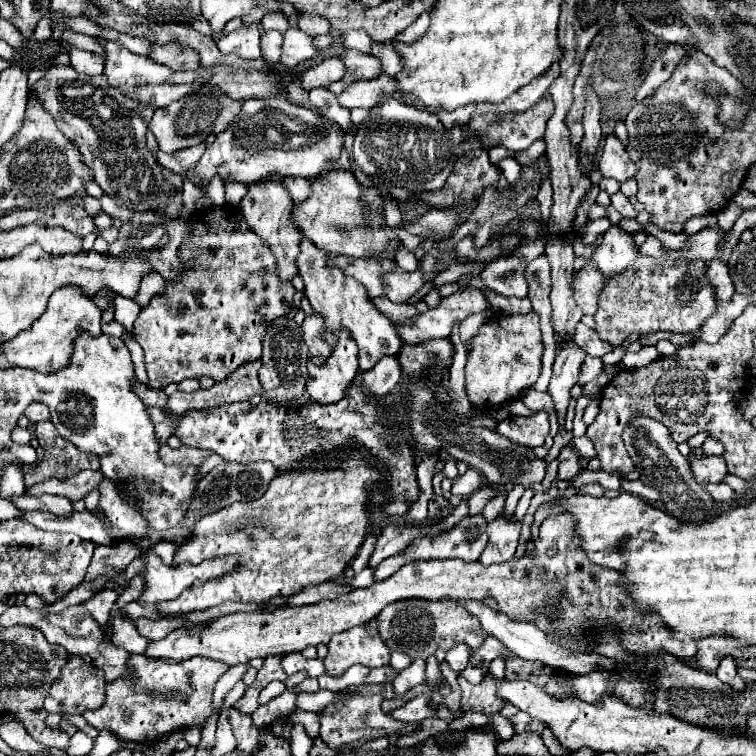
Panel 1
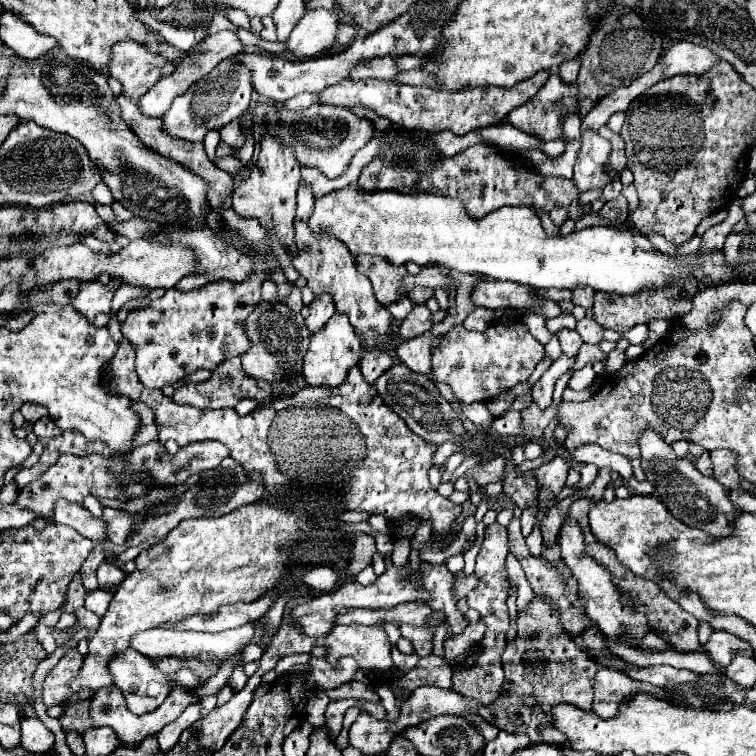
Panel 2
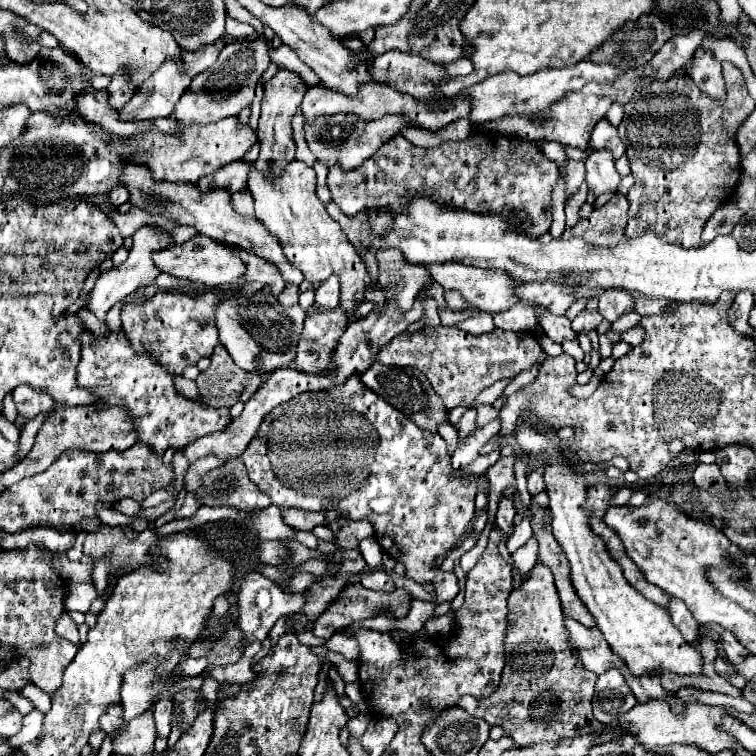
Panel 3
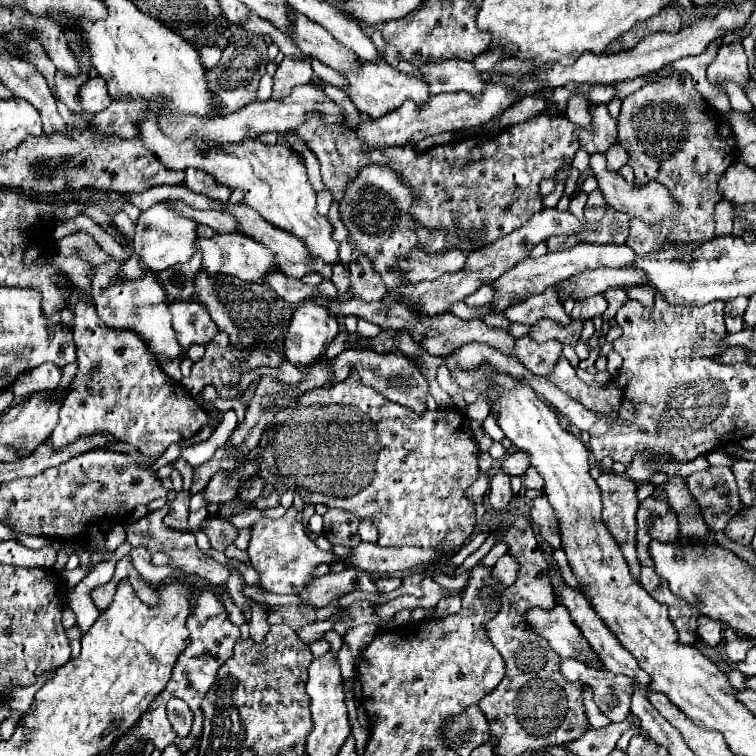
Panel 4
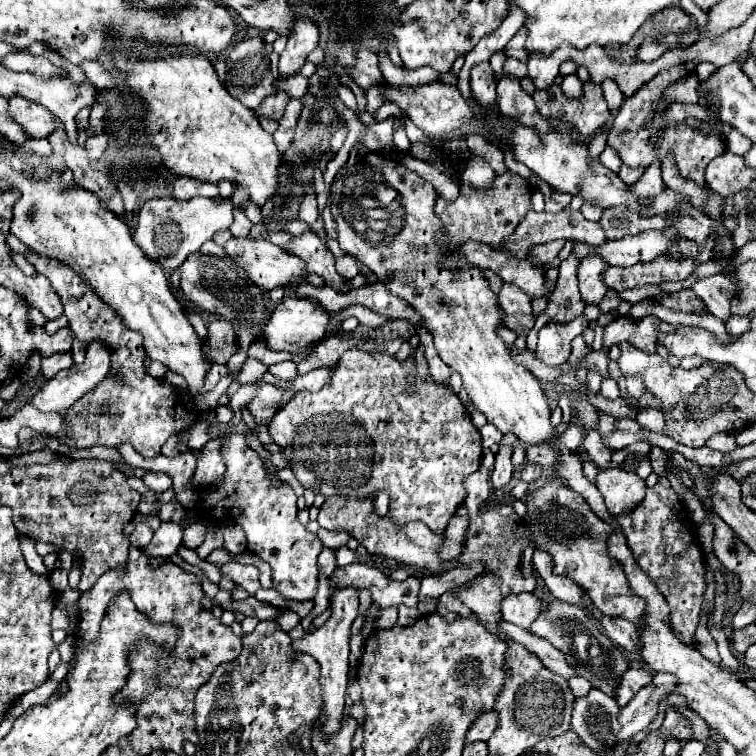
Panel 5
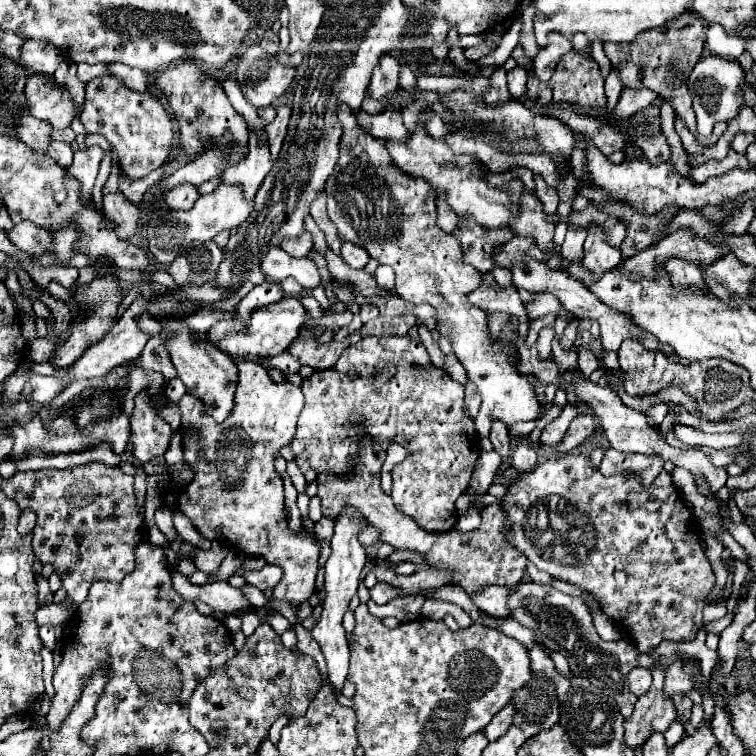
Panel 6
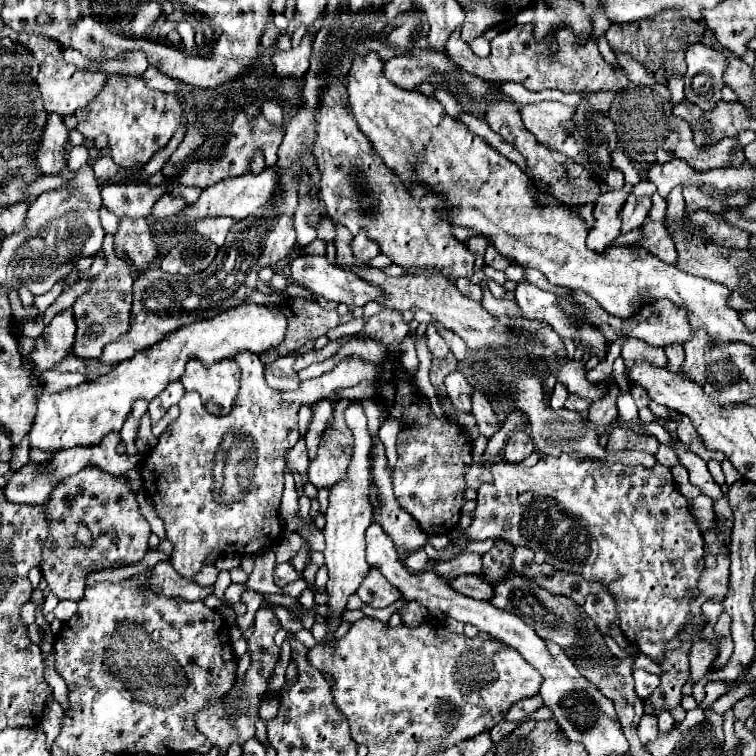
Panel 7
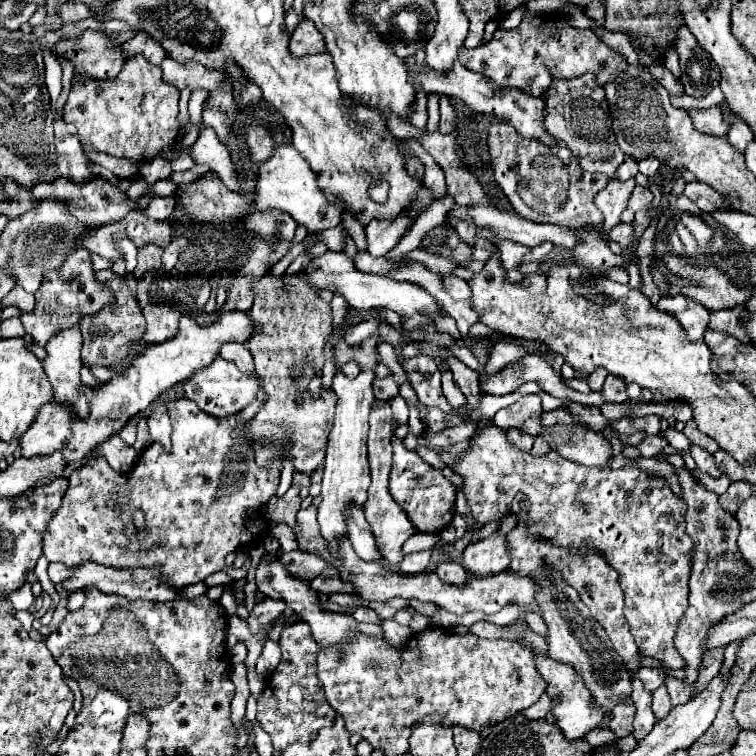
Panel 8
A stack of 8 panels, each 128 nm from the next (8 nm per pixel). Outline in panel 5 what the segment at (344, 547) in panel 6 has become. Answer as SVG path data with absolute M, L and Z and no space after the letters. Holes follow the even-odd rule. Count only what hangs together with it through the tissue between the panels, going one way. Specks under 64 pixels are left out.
M354 588L336 590L336 592L332 592L330 600L332 600L332 616L328 618L328 622L324 626L320 626L320 630L304 634L302 640L294 640L296 648L300 648L300 652L310 654L320 664L322 716L324 716L322 732L326 736L336 734L340 730L342 720L344 720L342 708L344 708L344 692L346 692L346 684L348 684L348 652L350 652L348 632L350 632L350 626L358 614L358 592Z

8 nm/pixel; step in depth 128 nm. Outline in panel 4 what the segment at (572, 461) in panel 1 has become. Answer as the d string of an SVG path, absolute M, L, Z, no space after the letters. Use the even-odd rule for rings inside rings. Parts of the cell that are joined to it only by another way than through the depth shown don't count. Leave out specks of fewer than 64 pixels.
M528 468L528 470L526 470L526 474L524 474L524 486L526 486L526 488L536 488L536 490L542 490L544 480L540 478L540 474L538 474L534 468ZM510 554L502 556L492 569L492 577L498 580L498 586L495 586L494 590L503 590L512 586L516 582L518 570L520 570L520 564L514 556Z

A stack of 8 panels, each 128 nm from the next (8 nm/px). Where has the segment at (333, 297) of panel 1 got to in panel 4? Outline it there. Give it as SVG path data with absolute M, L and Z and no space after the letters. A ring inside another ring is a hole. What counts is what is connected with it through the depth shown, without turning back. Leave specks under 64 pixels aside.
M148 116L146 120L140 122L140 140L148 148L152 148L152 152L156 152L156 156L164 166L172 170L186 170L194 166L198 170L212 172L212 176L216 176L220 184L244 190L246 192L244 202L254 210L258 210L260 216L264 216L270 224L300 238L306 244L310 258L320 258L326 264L340 262L338 242L334 242L332 238L334 228L328 222L328 218L316 212L316 192L308 182L304 160L298 154L294 154L284 142L270 146L262 144L260 140L244 140L244 144L216 148L216 152L208 152L208 156L204 156L196 150L196 146L190 140L176 144L174 140L164 136L156 120L158 116Z

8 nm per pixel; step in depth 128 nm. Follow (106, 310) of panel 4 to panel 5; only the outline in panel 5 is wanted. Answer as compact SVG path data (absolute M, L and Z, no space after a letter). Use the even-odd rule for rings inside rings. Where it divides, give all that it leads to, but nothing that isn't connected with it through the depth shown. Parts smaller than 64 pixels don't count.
M58 176L52 180L20 178L14 186L22 190L22 196L14 208L10 232L34 252L56 258L78 272L82 280L90 284L92 292L122 318L126 328L142 332L146 354L152 360L182 374L190 394L200 390L210 370L210 362L204 360L202 340L188 322L182 304L172 294L160 264L152 264L152 260L134 246L126 222L102 208L98 198L88 190L60 190ZM30 210L34 210L34 216L28 216Z

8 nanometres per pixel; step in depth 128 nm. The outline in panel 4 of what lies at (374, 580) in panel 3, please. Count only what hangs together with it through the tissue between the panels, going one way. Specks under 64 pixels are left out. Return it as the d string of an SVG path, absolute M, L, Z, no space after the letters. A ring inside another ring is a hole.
M378 576L374 584L380 592L392 592L402 584L402 580L398 576Z

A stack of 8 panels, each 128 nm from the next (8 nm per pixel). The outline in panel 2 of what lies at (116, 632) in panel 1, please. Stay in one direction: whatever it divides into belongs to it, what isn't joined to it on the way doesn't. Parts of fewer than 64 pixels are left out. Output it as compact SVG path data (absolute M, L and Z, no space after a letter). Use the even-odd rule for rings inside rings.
M244 624L236 630L224 630L218 634L206 634L206 632L174 632L166 628L152 628L138 632L130 640L130 648L140 652L142 656L200 656L200 660L220 660L222 664L236 654L240 654L240 644L252 640L254 636L254 624Z

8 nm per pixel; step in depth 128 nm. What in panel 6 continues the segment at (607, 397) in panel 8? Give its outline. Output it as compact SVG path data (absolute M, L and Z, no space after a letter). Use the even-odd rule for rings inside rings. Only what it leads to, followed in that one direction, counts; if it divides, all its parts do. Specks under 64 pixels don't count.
M580 416L580 418L574 418L572 420L572 424L570 424L570 428L568 428L568 432L566 432L566 436L562 438L562 442L560 444L556 444L556 446L544 446L542 444L542 448L546 450L546 452L560 452L560 454L566 454L566 452L570 452L570 450L574 450L576 446L580 446L586 438L590 438L594 432L596 432L596 428L598 428L598 420L596 420L596 416Z

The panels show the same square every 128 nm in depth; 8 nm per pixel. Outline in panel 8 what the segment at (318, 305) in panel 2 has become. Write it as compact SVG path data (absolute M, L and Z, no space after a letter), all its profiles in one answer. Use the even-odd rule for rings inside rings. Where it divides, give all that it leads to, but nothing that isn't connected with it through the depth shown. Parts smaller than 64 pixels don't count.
M372 220L368 224L366 232L366 252L372 256L384 256L388 254L400 240L400 232L408 228L406 220L396 220L396 224L390 224L388 220Z

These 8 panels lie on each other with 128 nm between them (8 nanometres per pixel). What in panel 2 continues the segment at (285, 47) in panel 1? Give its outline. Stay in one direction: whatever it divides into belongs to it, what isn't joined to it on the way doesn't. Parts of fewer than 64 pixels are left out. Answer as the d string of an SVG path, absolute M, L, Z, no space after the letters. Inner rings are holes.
M322 8L310 10L294 26L286 42L286 50L296 60L306 60L310 56L322 54L332 48L336 28L338 28L336 12L328 12Z

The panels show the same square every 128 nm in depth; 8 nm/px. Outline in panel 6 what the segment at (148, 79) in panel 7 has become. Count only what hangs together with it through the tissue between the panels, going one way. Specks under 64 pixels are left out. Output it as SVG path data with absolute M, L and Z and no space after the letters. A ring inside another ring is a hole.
M108 64L108 72L116 78L120 78L134 92L146 92L150 88L148 74L140 68L130 68L126 64Z

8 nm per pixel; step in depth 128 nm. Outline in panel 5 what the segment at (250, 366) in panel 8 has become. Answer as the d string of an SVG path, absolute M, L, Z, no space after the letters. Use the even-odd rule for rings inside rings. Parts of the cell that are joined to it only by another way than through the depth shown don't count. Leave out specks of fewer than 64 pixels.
M258 382L258 396L248 404L248 410L254 414L258 424L268 424L272 420L272 416L280 410L280 402L286 402L292 398L290 390L282 390L274 384L262 384ZM224 436L222 454L226 458L226 474L218 478L214 486L202 490L202 512L210 514L214 520L228 520L226 508L242 508L236 524L240 524L248 536L248 552L270 564L272 588L290 600L312 600L318 592L316 560L322 552L322 542L298 522L294 490L266 472L260 456L246 448L246 436Z

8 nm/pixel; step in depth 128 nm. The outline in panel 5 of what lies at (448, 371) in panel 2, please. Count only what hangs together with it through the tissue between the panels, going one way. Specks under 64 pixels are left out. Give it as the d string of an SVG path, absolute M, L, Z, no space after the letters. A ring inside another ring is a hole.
M578 316L574 318L572 322L560 326L560 324L548 324L544 326L540 332L538 332L538 346L534 350L536 358L540 358L546 366L562 366L564 362L568 362L568 356L570 356L570 342L580 336L584 330L588 328L588 320L584 316Z

